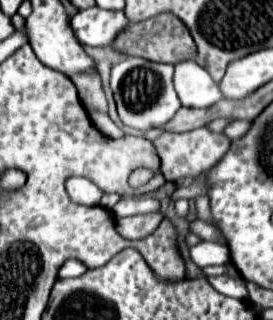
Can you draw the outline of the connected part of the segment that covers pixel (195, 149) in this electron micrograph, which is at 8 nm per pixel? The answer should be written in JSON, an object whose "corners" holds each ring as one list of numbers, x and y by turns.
{"corners":[[196,128,190,132,164,132,160,138,154,140,154,146,158,150,158,156,162,160,162,174,168,182,176,182,186,176,196,176,212,166,218,164,218,160,228,152,230,140,224,134,214,134,208,128]]}

